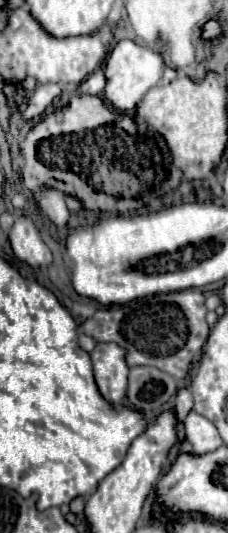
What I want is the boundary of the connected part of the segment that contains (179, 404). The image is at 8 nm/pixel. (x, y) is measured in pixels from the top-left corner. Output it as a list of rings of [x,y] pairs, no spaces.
[[[187,388],[181,389],[176,396],[175,412],[178,420],[177,424],[177,437],[178,442],[181,443],[185,437],[184,420],[188,413],[192,410],[194,405],[193,396]]]

